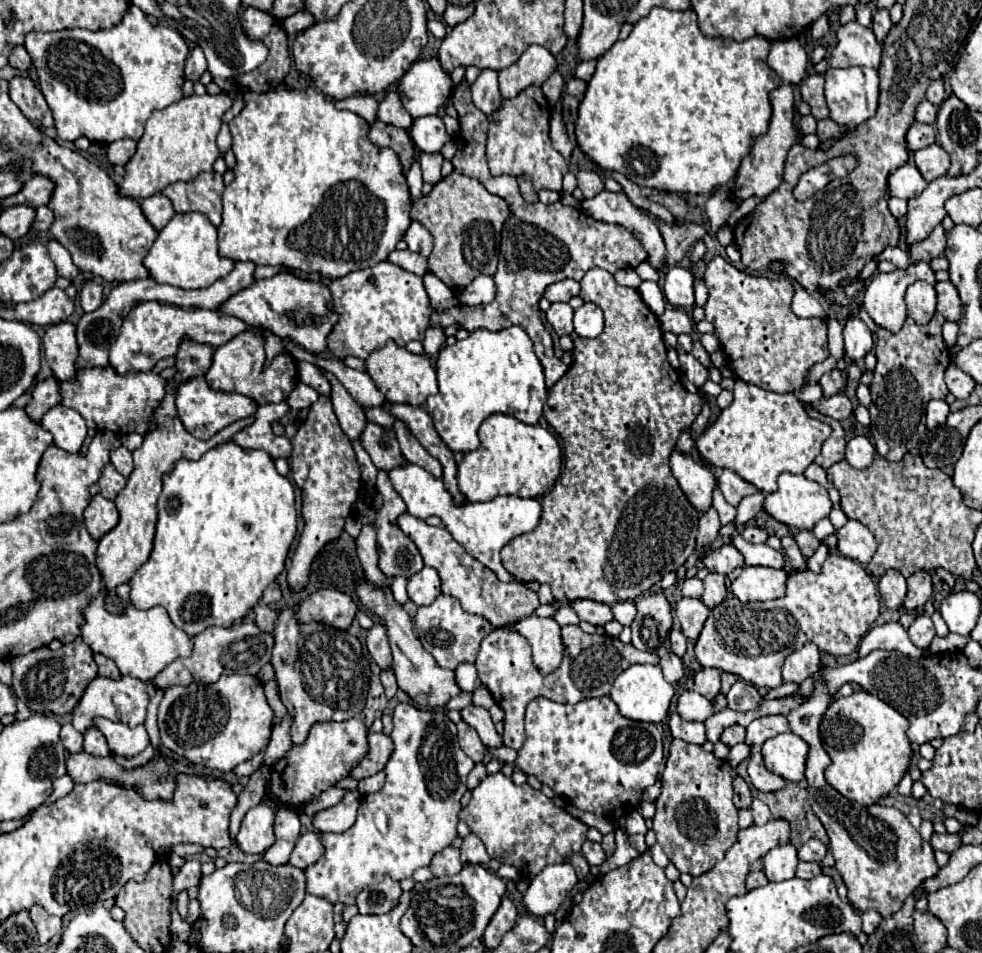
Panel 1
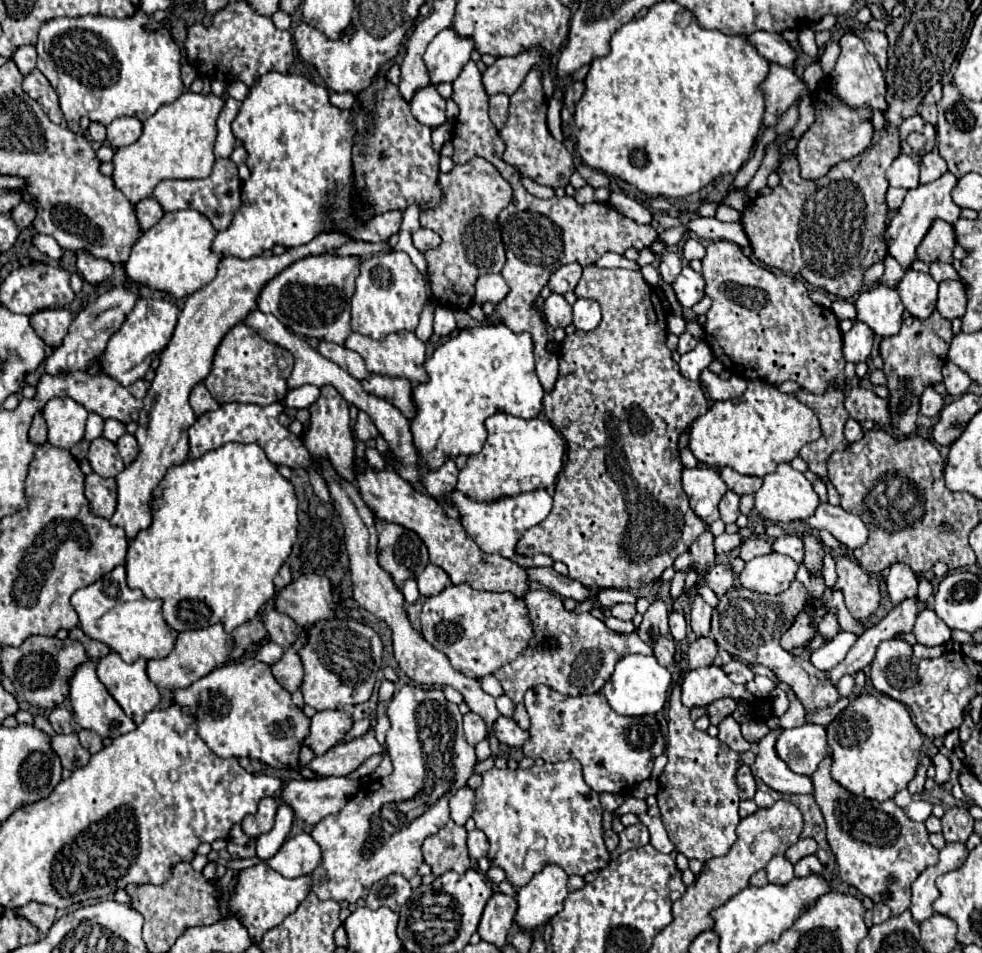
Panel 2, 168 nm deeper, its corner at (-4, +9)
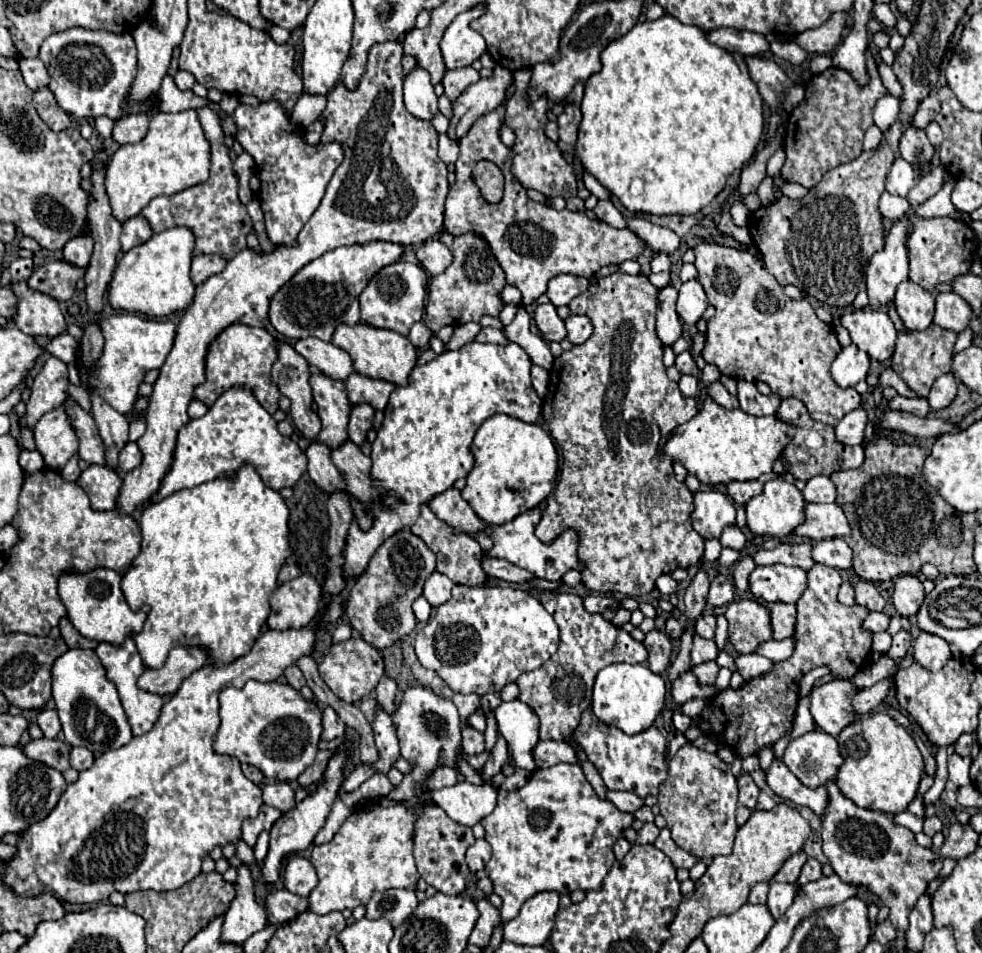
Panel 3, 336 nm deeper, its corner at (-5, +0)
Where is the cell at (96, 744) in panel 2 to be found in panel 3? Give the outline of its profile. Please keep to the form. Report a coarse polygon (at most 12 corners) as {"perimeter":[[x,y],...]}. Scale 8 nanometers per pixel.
{"perimeter":[[87,747],[71,749],[71,767],[85,771],[93,765],[93,751]]}

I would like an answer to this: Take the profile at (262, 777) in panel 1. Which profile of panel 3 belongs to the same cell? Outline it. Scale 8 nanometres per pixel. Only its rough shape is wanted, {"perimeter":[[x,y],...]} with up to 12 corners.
{"perimeter":[[243,839],[235,843],[235,855],[245,865],[255,861],[253,849]]}

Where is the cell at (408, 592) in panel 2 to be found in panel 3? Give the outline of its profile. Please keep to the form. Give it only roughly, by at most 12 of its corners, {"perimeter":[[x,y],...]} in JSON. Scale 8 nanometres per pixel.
{"perimeter":[[425,597],[413,603],[417,621],[427,621],[431,605]]}

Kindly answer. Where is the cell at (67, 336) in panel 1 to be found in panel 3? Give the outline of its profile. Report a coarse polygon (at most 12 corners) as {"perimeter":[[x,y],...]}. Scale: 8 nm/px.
{"perimeter":[[13,283],[19,293],[15,323],[31,337],[67,331],[59,303]]}

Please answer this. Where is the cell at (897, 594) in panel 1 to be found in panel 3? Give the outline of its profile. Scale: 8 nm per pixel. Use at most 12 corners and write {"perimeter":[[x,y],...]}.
{"perimeter":[[915,575],[895,579],[893,605],[903,617],[915,615],[925,599]]}

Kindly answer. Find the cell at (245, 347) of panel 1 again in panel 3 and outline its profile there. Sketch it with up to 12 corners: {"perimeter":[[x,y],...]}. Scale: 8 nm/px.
{"perimeter":[[229,325],[209,347],[195,397],[211,407],[245,387],[273,415],[279,345],[271,333]]}

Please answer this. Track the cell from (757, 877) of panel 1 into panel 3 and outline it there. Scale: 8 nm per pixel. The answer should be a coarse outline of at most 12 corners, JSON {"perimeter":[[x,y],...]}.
{"perimeter":[[769,883],[751,889],[749,903],[765,903]]}

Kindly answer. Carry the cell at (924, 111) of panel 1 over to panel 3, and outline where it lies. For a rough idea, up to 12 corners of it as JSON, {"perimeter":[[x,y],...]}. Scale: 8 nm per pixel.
{"perimeter":[[937,121],[925,127],[933,147],[939,147],[943,141],[943,131]]}

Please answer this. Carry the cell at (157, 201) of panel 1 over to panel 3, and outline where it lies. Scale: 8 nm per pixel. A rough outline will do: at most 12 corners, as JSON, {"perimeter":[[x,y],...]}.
{"perimeter":[[143,215],[123,223],[121,249],[129,251],[151,237]]}

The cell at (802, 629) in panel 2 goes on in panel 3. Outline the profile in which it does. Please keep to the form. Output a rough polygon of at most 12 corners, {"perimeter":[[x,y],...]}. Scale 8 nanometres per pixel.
{"perimeter":[[767,603],[773,639],[795,635],[793,603]]}

